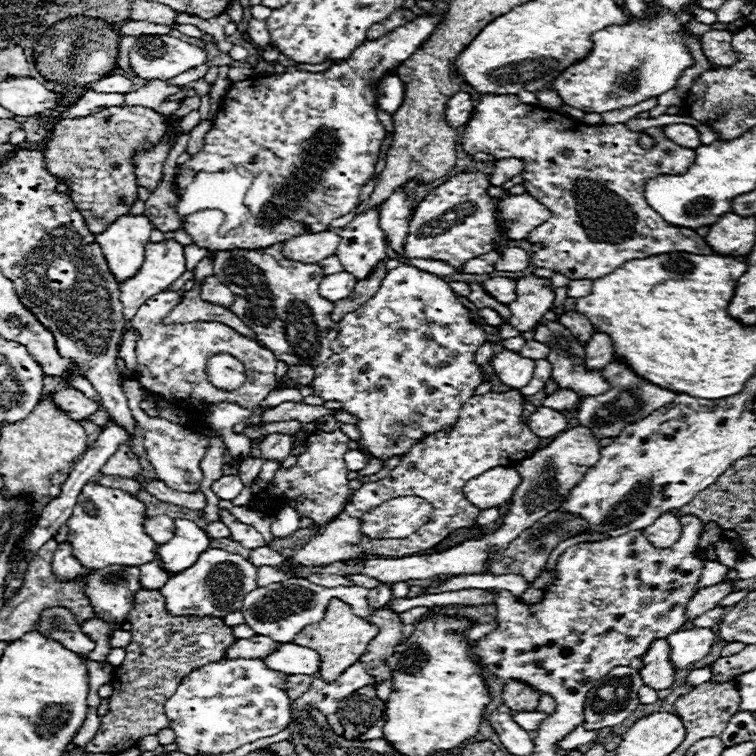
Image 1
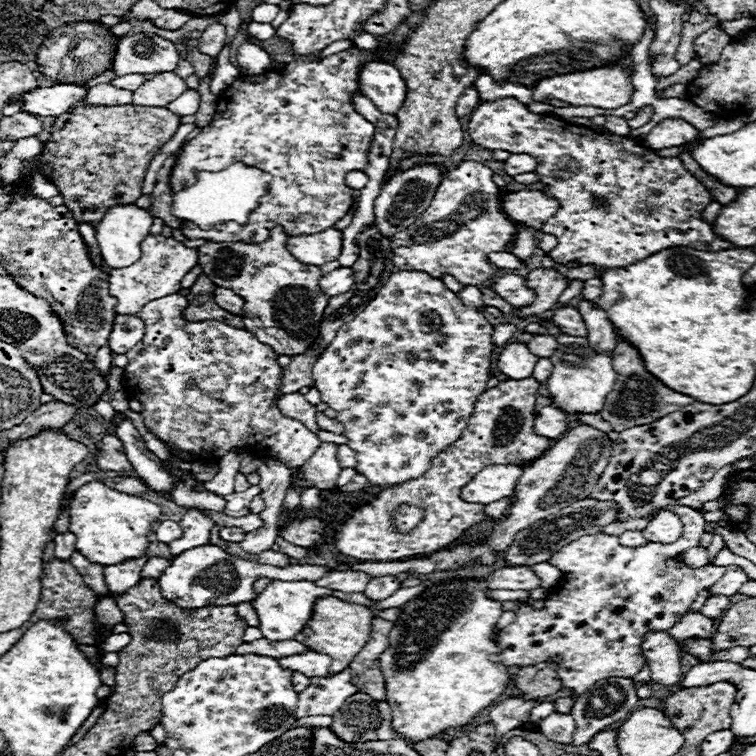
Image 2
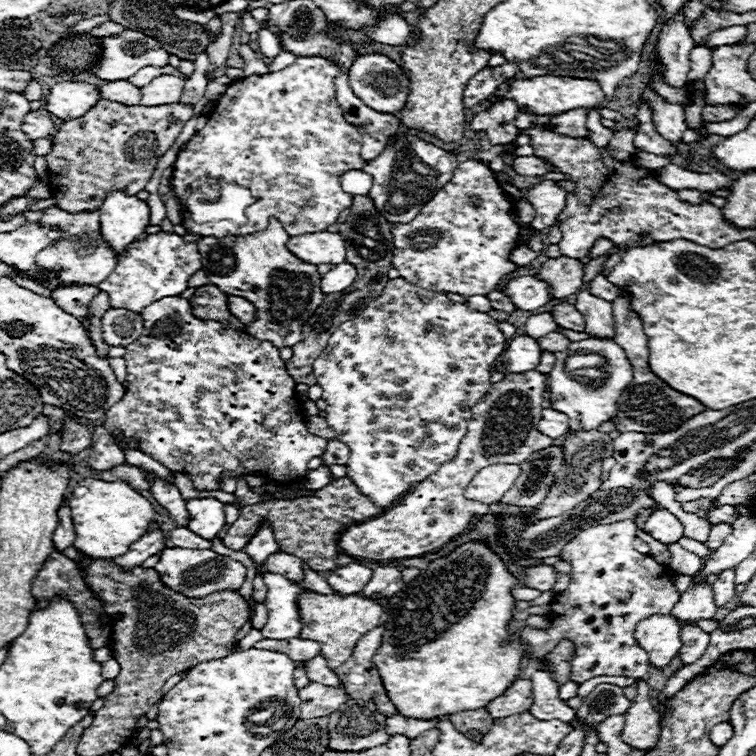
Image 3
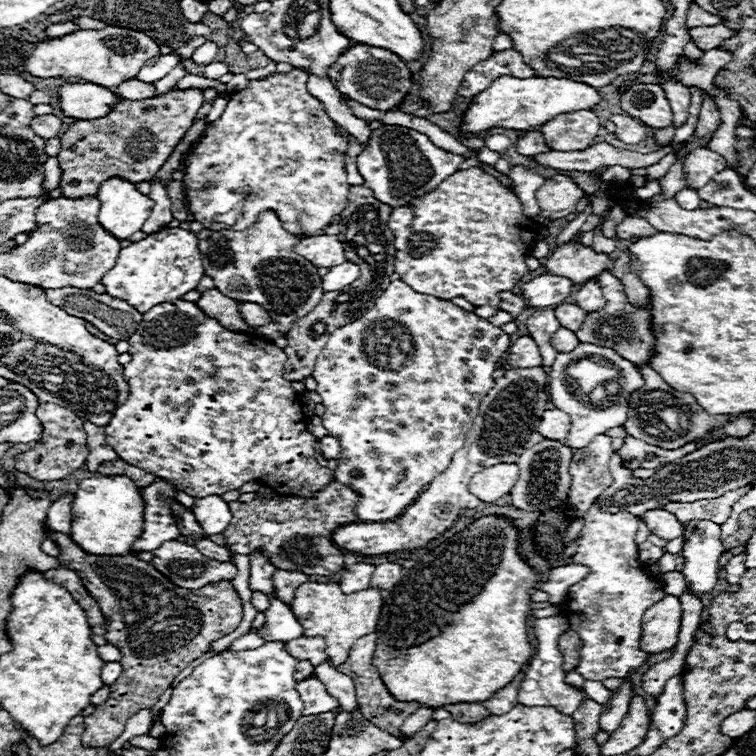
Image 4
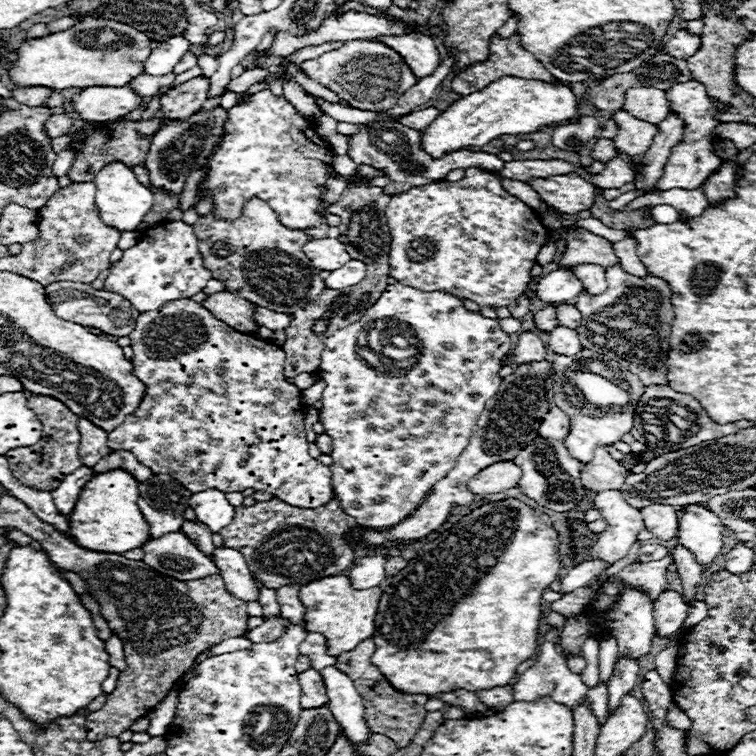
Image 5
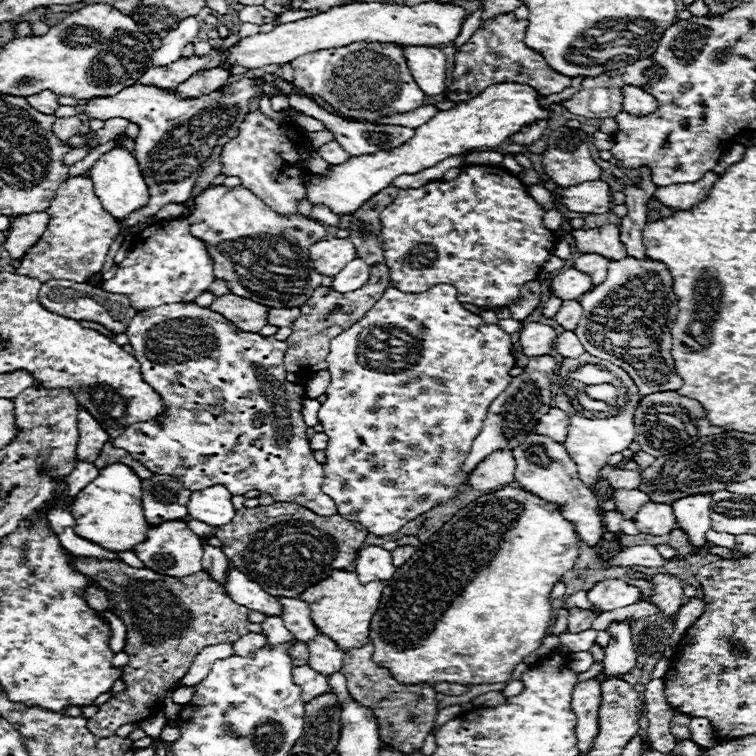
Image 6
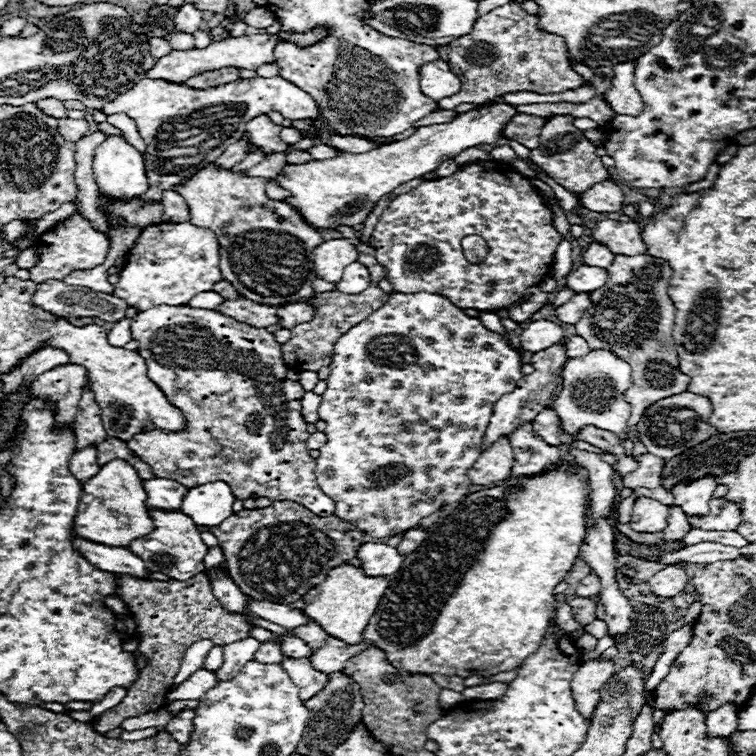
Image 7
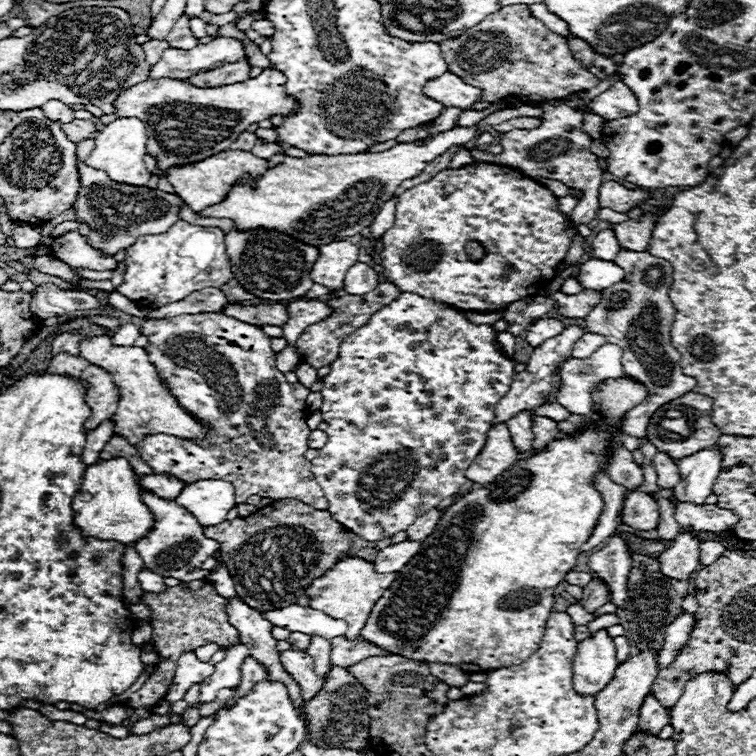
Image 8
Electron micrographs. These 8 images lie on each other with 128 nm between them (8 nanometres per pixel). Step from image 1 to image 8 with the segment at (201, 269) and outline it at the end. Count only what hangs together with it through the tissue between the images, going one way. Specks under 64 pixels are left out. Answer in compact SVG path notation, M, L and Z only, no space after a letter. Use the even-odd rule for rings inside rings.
M274 302L274 304L256 304L256 306L246 306L246 304L228 304L222 310L224 314L254 324L254 326L282 326L288 320L288 310L284 304Z

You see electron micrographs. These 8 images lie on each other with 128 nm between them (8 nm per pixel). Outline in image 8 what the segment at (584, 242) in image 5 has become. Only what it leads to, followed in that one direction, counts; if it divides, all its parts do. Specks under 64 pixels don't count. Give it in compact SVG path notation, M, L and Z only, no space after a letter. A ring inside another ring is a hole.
M642 214L636 220L628 220L622 224L612 224L612 230L624 250L648 250L648 242L652 238L652 228L658 214Z

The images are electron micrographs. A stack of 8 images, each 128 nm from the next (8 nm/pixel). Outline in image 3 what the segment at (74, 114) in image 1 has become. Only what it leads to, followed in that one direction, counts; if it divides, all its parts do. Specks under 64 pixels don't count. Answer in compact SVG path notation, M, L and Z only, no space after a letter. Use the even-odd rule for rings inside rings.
M116 80L116 82L104 82L98 86L100 98L120 102L126 106L134 106L140 102L140 88L132 86L128 80Z

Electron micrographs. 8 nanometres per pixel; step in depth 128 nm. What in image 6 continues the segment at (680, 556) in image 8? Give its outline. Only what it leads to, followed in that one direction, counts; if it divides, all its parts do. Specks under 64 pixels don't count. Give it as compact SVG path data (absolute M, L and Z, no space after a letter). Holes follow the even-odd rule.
M656 574L650 578L650 582L654 584L654 594L650 598L650 602L658 608L658 612L662 616L676 616L684 604L684 594L682 594L682 584L676 576L672 574Z

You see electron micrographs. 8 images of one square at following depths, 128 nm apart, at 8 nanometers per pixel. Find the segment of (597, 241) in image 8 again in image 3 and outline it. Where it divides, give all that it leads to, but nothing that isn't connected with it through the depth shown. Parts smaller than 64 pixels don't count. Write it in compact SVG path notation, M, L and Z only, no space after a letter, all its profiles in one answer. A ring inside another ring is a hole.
M582 290L576 298L576 310L584 314L586 332L594 338L614 338L612 324L612 304L592 296L588 290Z

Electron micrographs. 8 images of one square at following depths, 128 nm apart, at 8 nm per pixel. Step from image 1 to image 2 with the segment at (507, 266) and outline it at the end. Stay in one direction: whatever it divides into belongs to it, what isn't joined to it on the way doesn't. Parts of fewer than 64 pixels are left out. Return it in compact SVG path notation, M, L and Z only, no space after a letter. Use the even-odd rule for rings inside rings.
M518 226L516 242L514 242L514 248L510 250L518 260L528 260L528 258L534 254L534 250L536 250L534 234L536 234L536 232L532 232L532 230L528 230L528 228Z

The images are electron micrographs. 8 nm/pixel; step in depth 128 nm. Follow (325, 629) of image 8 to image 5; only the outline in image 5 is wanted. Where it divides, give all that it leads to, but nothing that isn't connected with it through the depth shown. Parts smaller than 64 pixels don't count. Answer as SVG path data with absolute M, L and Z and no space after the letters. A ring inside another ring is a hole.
M220 546L212 552L212 560L216 562L216 566L220 566L220 576L224 578L224 584L230 594L244 602L258 600L258 590L254 586L252 572L248 570L244 556L238 550Z

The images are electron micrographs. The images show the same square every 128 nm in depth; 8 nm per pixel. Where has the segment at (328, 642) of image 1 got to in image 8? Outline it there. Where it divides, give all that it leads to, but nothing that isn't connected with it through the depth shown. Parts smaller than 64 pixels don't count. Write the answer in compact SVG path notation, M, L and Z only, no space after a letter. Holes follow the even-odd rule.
M344 558L332 570L328 570L328 574L324 574L322 578L316 578L316 582L308 586L306 594L310 598L310 608L320 610L330 618L340 618L346 622L348 628L344 638L358 638L360 630L364 628L372 612L372 606L384 594L384 590L388 590L394 578L396 574L378 574L372 562L366 562L362 558Z

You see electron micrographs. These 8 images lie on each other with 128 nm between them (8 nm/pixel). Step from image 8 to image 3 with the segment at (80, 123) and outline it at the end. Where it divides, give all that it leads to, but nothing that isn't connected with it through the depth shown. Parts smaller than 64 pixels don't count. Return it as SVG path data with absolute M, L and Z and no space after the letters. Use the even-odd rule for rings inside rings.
M30 110L24 116L22 130L24 130L24 134L28 134L28 138L36 140L36 138L50 136L54 132L54 124L52 124L50 114L46 110Z

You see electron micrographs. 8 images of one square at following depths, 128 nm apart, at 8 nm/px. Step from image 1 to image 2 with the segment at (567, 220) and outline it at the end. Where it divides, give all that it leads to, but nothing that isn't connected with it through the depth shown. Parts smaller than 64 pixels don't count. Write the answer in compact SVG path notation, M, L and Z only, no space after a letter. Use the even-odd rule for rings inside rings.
M516 98L482 102L470 116L468 134L480 148L524 152L536 160L538 166L534 172L544 184L542 192L560 200L560 210L556 216L552 216L540 228L540 232L552 234L558 240L556 248L548 252L556 264L588 264L596 268L598 276L602 276L610 268L628 266L672 246L692 246L704 252L720 252L730 248L730 242L718 238L712 232L712 226L700 218L700 210L710 204L710 194L706 188L684 168L678 156L662 158L656 154L658 150L646 148L642 140L610 132L596 132L586 126L568 124L562 118L550 114L534 114Z

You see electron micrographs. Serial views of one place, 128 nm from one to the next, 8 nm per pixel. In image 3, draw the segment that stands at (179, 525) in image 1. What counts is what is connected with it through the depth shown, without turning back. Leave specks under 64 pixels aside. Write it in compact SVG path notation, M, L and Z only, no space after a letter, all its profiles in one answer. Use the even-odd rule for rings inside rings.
M216 498L188 500L188 530L198 534L200 538L212 540L226 524L224 504Z

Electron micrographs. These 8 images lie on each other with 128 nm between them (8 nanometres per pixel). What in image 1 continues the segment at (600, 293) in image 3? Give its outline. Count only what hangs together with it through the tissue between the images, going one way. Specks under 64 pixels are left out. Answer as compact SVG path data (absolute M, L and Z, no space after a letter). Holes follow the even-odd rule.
M570 280L566 288L570 298L584 298L592 292L592 280Z

